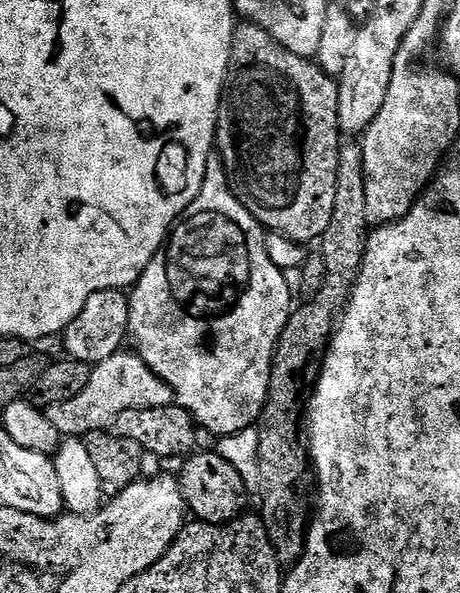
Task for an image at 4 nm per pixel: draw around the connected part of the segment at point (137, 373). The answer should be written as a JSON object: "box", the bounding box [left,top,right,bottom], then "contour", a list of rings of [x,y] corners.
{"box":[46,351,174,438],"contour":[[[121,351],[110,355],[102,363],[92,366],[90,383],[74,399],[66,403],[54,403],[46,411],[50,423],[58,427],[61,438],[79,437],[99,429],[107,430],[122,415],[122,411],[145,409],[146,407],[166,407],[173,404],[174,394],[169,385],[154,373],[135,351]]]}

